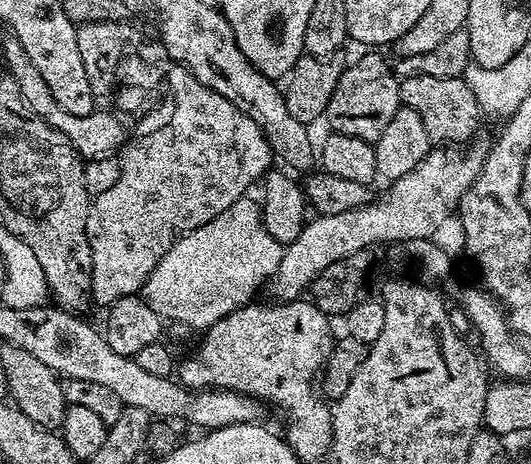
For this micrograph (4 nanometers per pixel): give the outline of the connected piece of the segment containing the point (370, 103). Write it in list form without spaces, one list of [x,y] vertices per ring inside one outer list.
[[[362,56],[354,65],[343,67],[340,78],[336,82],[336,90],[332,90],[332,98],[326,107],[324,117],[325,123],[330,123],[329,126],[333,131],[340,134],[348,134],[352,138],[360,138],[361,140],[369,140],[371,142],[380,138],[380,134],[384,134],[388,122],[392,122],[392,116],[396,114],[396,110],[403,107],[402,99],[400,98],[400,90],[398,85],[399,77],[395,73],[395,69],[389,64],[386,65],[386,60],[382,56]]]

